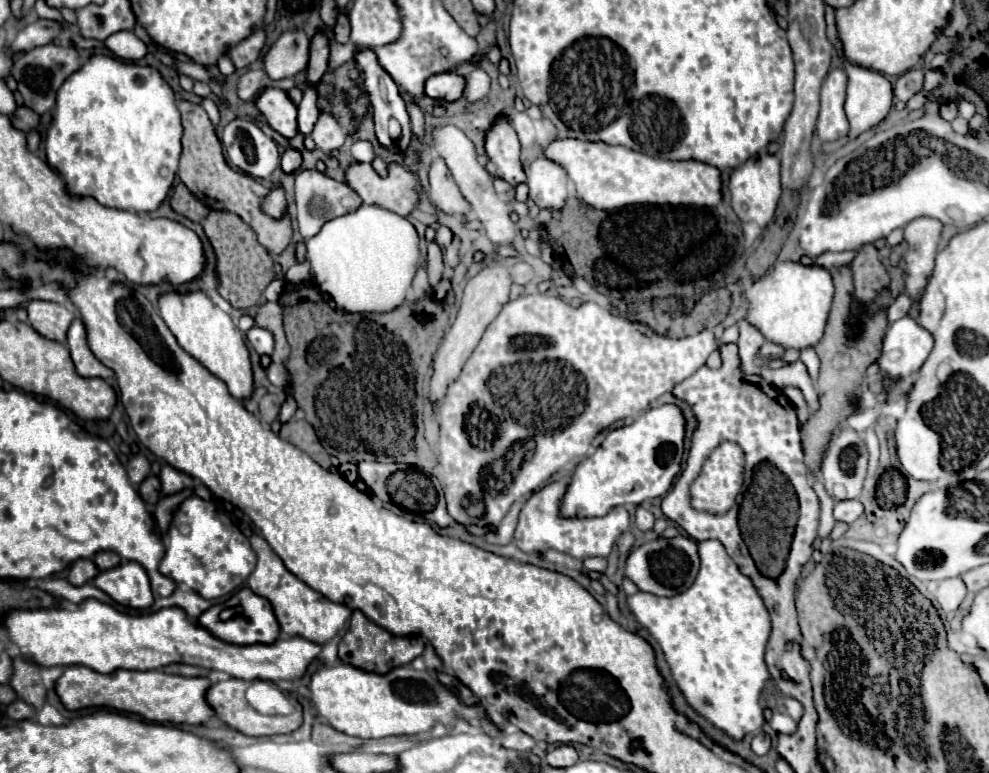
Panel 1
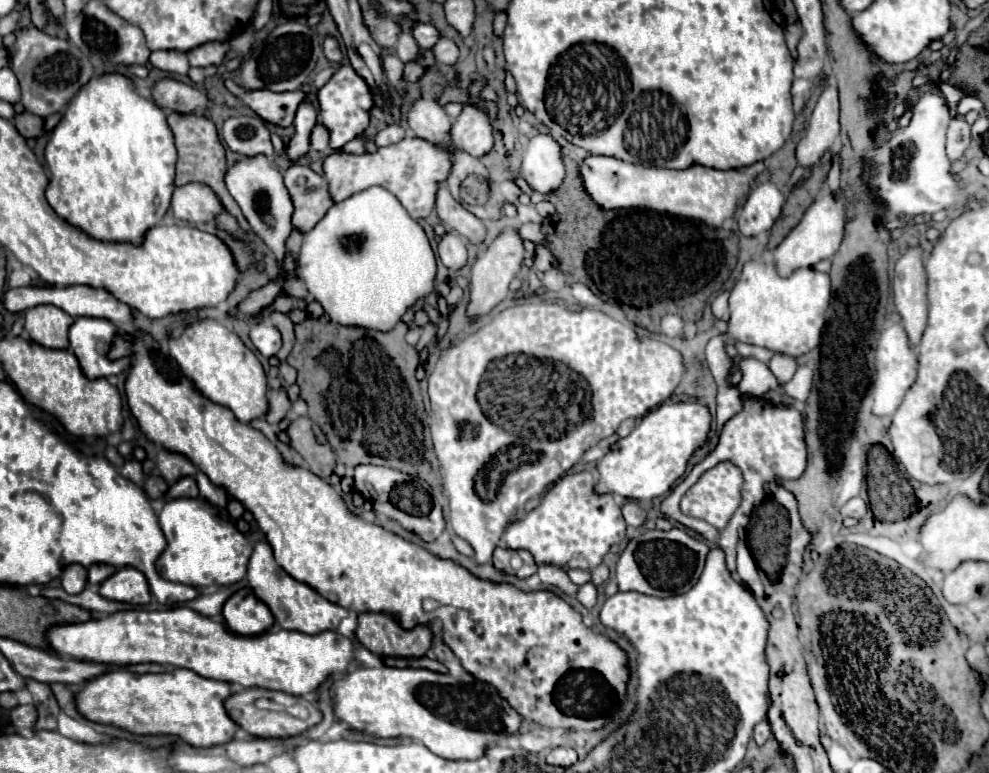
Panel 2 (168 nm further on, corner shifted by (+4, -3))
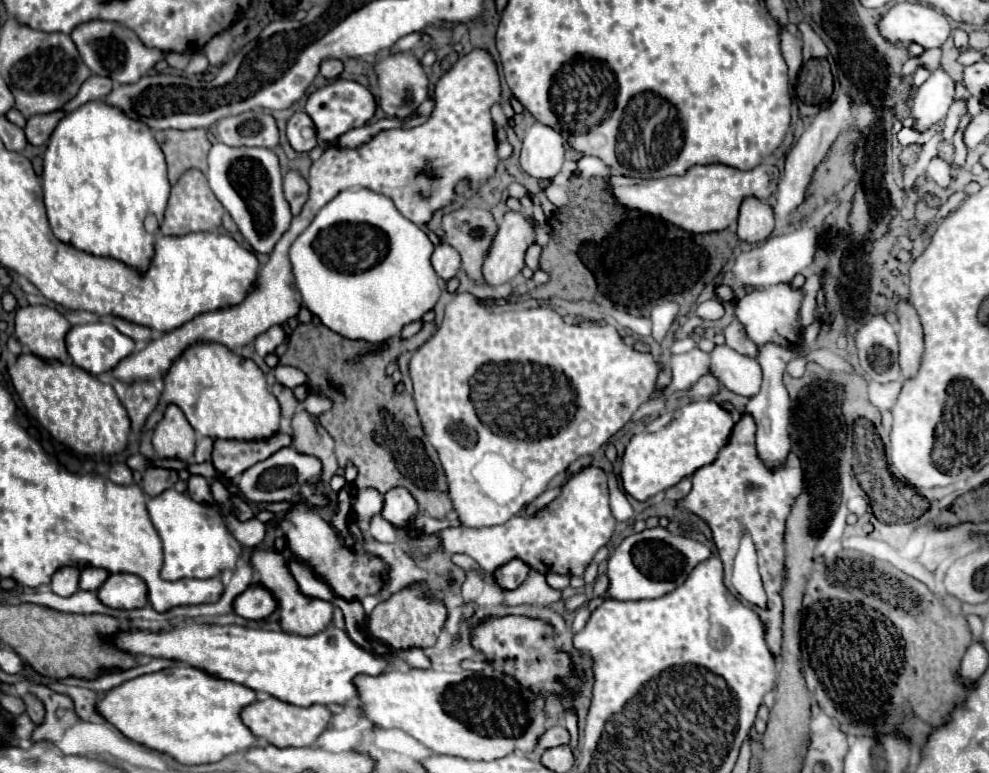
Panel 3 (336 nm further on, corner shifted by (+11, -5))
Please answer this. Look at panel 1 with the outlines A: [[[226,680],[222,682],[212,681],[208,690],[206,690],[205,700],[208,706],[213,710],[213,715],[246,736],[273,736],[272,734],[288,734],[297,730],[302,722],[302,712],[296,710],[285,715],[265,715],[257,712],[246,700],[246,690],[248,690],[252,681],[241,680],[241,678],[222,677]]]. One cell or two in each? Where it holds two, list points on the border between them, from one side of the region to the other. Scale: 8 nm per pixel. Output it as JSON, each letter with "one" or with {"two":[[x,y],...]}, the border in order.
{"A":"one"}

